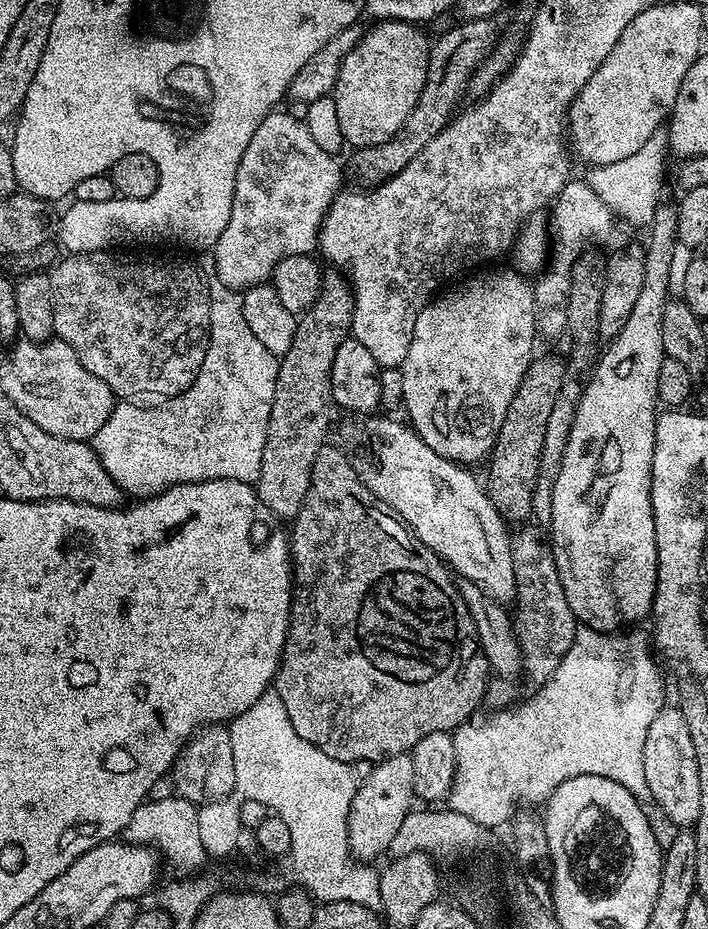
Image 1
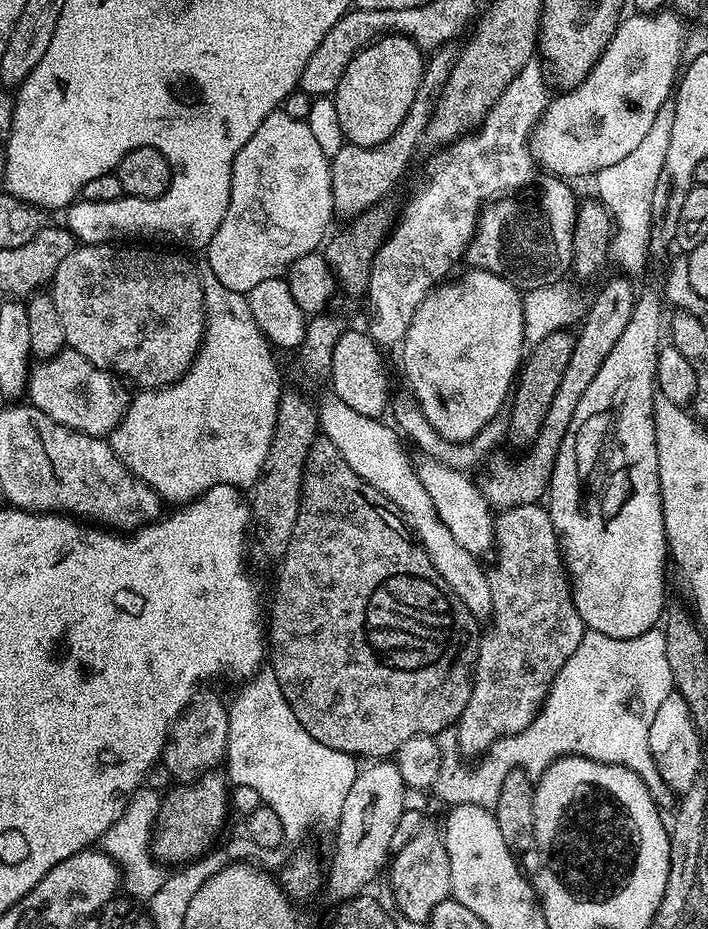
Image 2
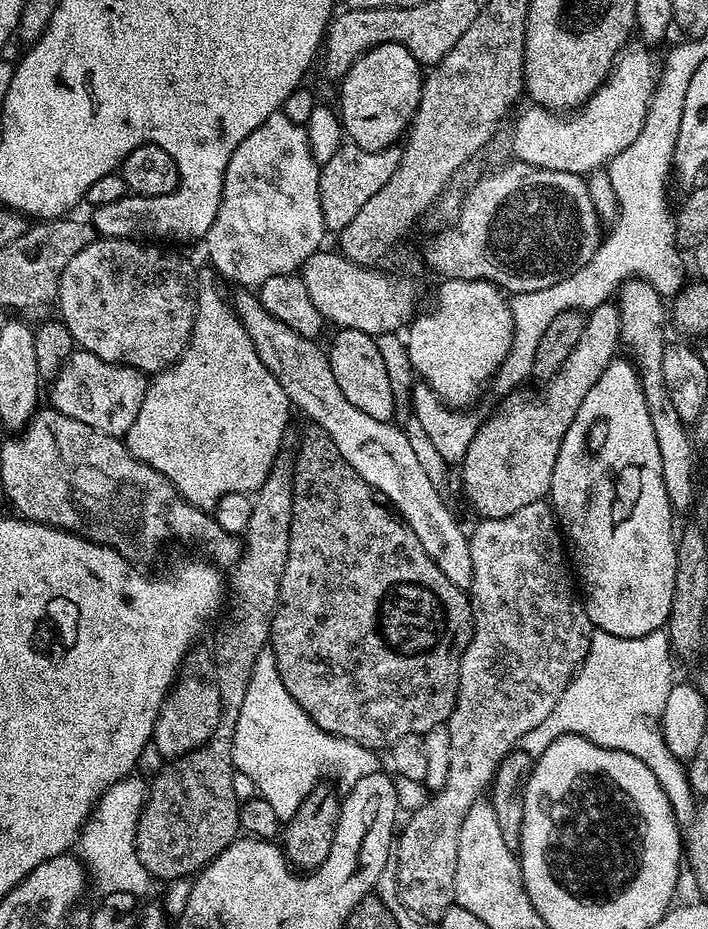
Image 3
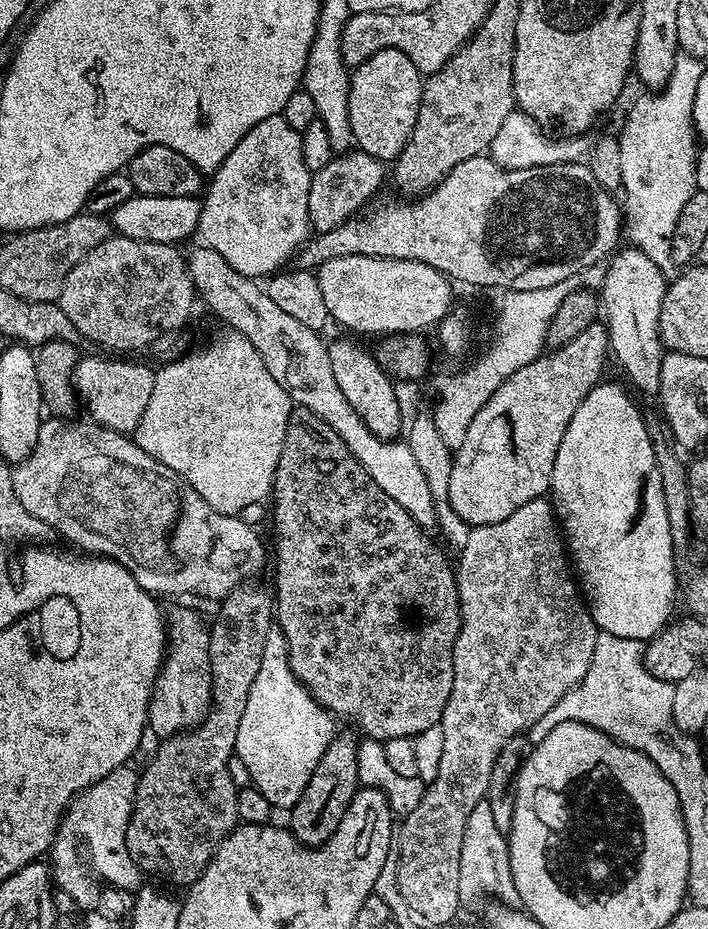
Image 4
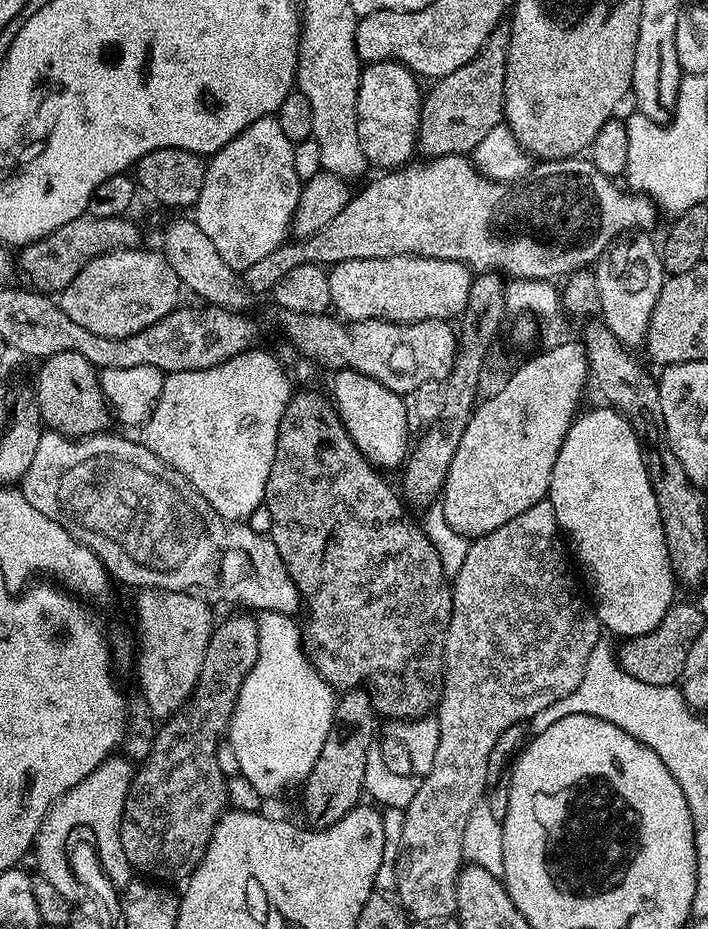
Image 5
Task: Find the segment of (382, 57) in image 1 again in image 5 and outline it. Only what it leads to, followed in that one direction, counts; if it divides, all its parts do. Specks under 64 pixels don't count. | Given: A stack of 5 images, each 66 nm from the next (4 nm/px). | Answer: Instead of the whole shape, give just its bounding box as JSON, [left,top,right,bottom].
[356,59,422,170]

